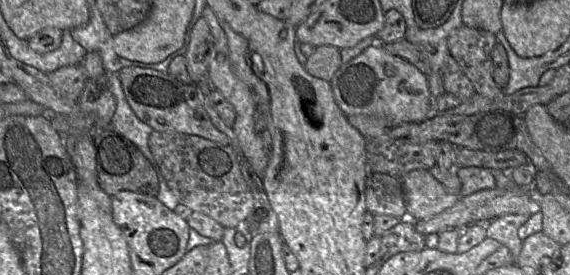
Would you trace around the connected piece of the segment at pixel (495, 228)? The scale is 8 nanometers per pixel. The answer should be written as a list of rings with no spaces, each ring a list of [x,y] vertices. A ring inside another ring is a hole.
[[[507,214],[493,219],[486,224],[487,238],[498,241],[509,249],[517,259],[522,249],[522,240],[518,236],[518,229],[525,224],[531,215]]]

